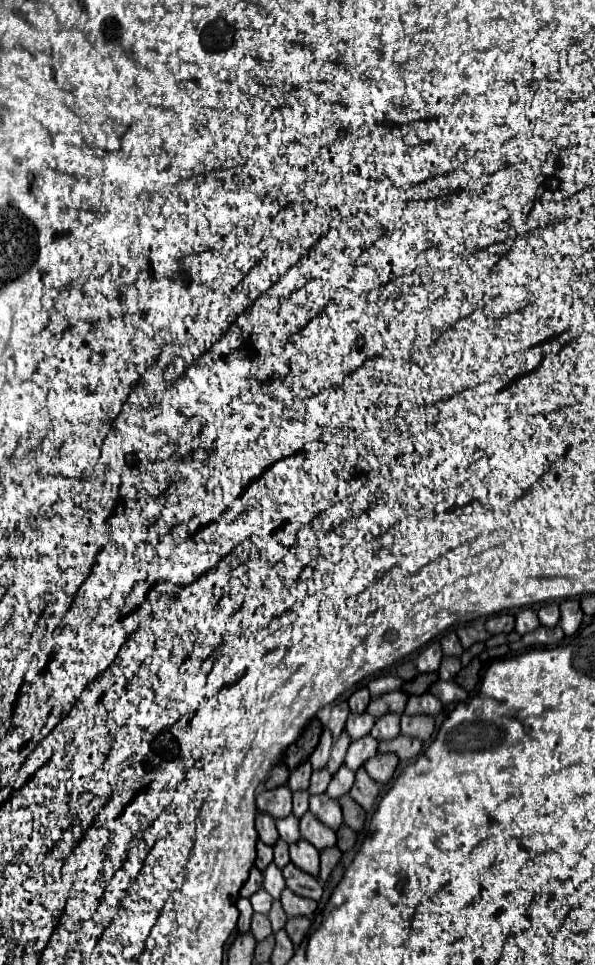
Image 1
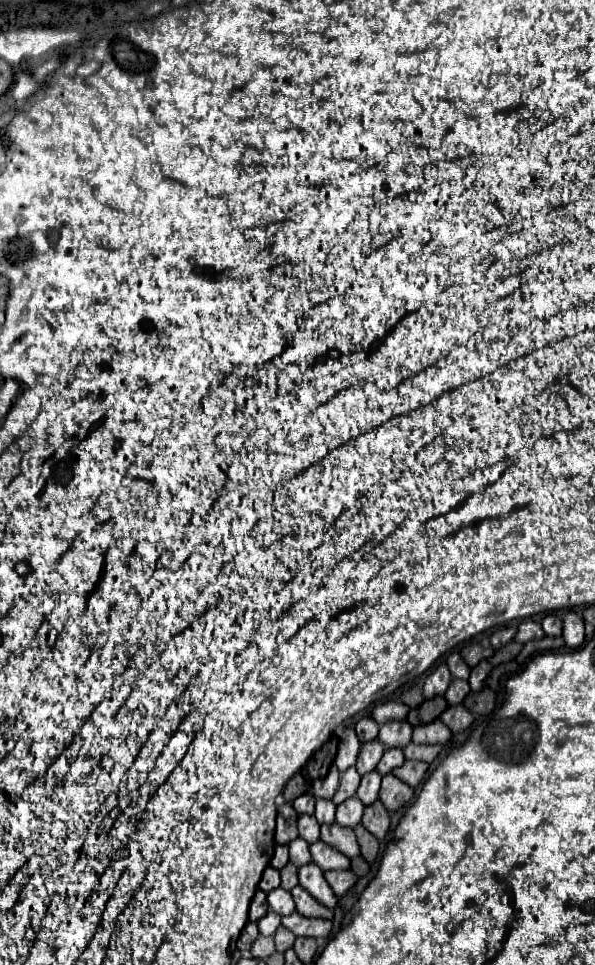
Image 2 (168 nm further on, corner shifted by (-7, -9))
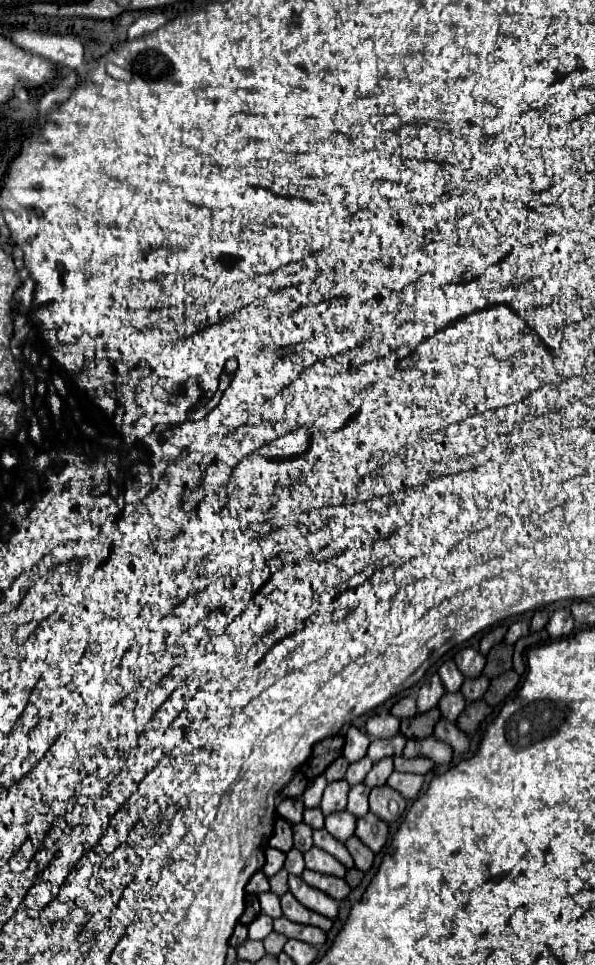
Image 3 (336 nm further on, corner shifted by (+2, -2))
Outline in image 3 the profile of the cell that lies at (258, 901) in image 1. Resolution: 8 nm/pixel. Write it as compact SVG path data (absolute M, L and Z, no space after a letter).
M264 913L254 923L250 923L250 927L248 927L248 939L262 941L270 933L272 933L272 917L268 917Z

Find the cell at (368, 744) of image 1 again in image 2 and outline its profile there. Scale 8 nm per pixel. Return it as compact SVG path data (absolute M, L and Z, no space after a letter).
M371 770L371 772L363 774L361 776L361 784L357 788L357 798L361 798L363 804L373 802L377 798L379 786L381 786L381 774L377 770Z

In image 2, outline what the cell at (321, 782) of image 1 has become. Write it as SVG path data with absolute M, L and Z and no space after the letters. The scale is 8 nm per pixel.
M317 798L317 804L315 804L315 818L317 818L321 824L333 822L333 820L335 820L335 804L333 804L333 800Z

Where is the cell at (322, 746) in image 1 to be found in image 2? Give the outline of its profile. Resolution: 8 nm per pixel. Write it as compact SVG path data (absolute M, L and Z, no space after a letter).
M331 766L329 774L325 778L317 778L313 782L311 790L313 790L315 798L333 798L337 786L339 786L339 770L337 770L337 766Z

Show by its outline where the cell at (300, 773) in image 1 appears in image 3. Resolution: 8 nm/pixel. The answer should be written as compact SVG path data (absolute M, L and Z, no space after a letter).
M284 799L284 801L278 805L276 813L278 813L282 819L286 819L290 825L296 825L296 823L302 821L304 805L300 803L300 799Z

